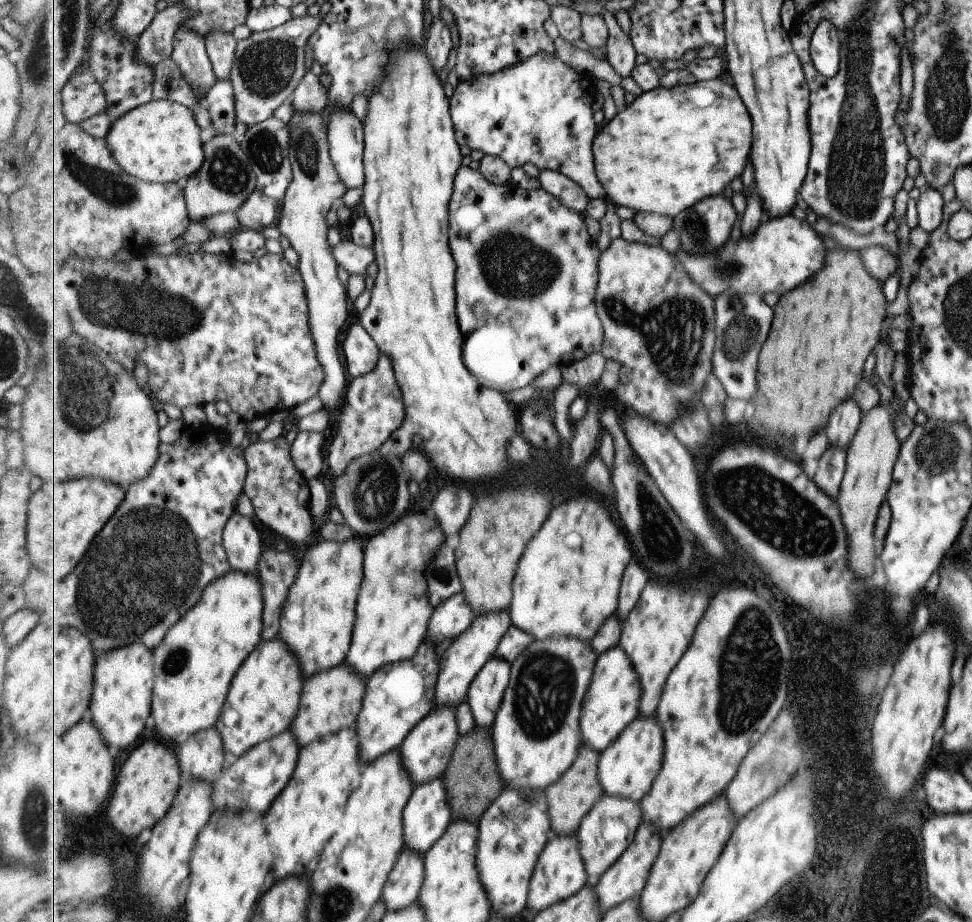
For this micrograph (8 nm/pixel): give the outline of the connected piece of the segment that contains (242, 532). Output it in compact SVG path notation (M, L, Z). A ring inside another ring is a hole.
M236 512L224 531L224 544L231 566L241 572L258 572L263 546L253 518Z

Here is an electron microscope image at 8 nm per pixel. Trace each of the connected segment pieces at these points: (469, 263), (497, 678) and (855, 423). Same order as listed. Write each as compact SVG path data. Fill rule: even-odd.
M468 165L459 168L454 192L451 250L459 264L458 316L467 340L467 348L463 348L467 368L483 384L505 393L529 387L551 366L563 368L600 353L603 324L595 296L602 252L587 230L585 214L567 208L547 189L527 190L512 180L503 185L492 184Z
M497 656L475 677L468 691L468 705L476 726L493 726L511 678L512 663Z
M847 400L839 404L839 408L831 412L831 420L827 422L827 428L825 428L829 446L845 451L849 440L857 432L862 414L855 400Z

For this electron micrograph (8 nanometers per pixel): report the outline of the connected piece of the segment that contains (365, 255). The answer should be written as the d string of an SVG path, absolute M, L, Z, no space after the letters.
M340 241L332 247L338 263L346 270L349 276L365 275L367 266L377 258L374 246L365 248L357 246L351 241Z

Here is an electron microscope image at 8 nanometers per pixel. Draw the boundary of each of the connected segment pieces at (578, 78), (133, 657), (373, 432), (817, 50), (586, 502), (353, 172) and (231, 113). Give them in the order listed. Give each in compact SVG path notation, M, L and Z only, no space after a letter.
M541 52L515 67L495 74L483 73L471 80L461 79L450 98L450 107L460 145L499 156L511 169L531 162L540 171L562 172L567 178L577 182L589 198L605 198L593 160L593 128L597 134L597 124L593 118L593 84L587 82L587 78L575 68L565 64L557 54Z
M131 644L113 652L97 655L94 676L94 698L88 716L103 732L103 740L115 750L131 750L131 746L143 736L147 718L151 714L153 684L157 678L154 650L145 644Z
M382 352L375 370L365 376L359 376L358 379L352 379L351 386L347 388L346 400L337 416L337 434L329 447L328 464L330 472L335 478L339 478L347 472L347 468L359 456L370 455L379 451L383 444L391 438L391 435L403 426L403 420L405 420L405 404L403 404L403 396L401 396L397 378L395 378L395 370L393 370L391 358L387 358Z
M820 20L811 37L811 64L827 78L839 68L839 37L829 20Z
M573 498L557 506L555 512L551 512L551 520L547 520L543 526L543 532L539 532L539 536L527 544L519 562L514 582L514 599L508 608L514 626L529 632L538 640L547 640L553 636L573 636L592 641L602 630L605 620L618 614L623 574L631 560L633 552L627 534L621 532L603 504L591 498Z
M351 108L333 110L329 127L330 154L341 176L347 182L347 188L365 186L365 150L364 122L359 121Z
M217 80L205 99L206 110L216 132L235 134L236 115L235 88L232 80Z

